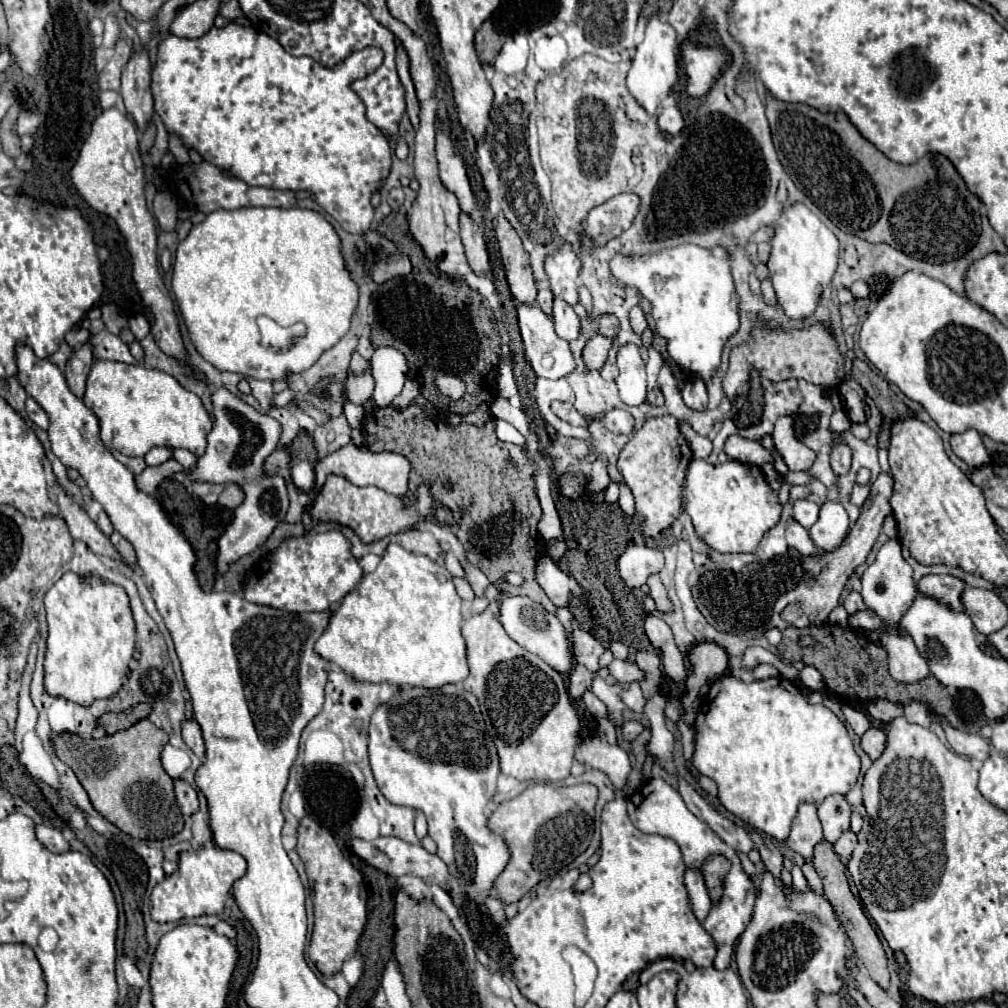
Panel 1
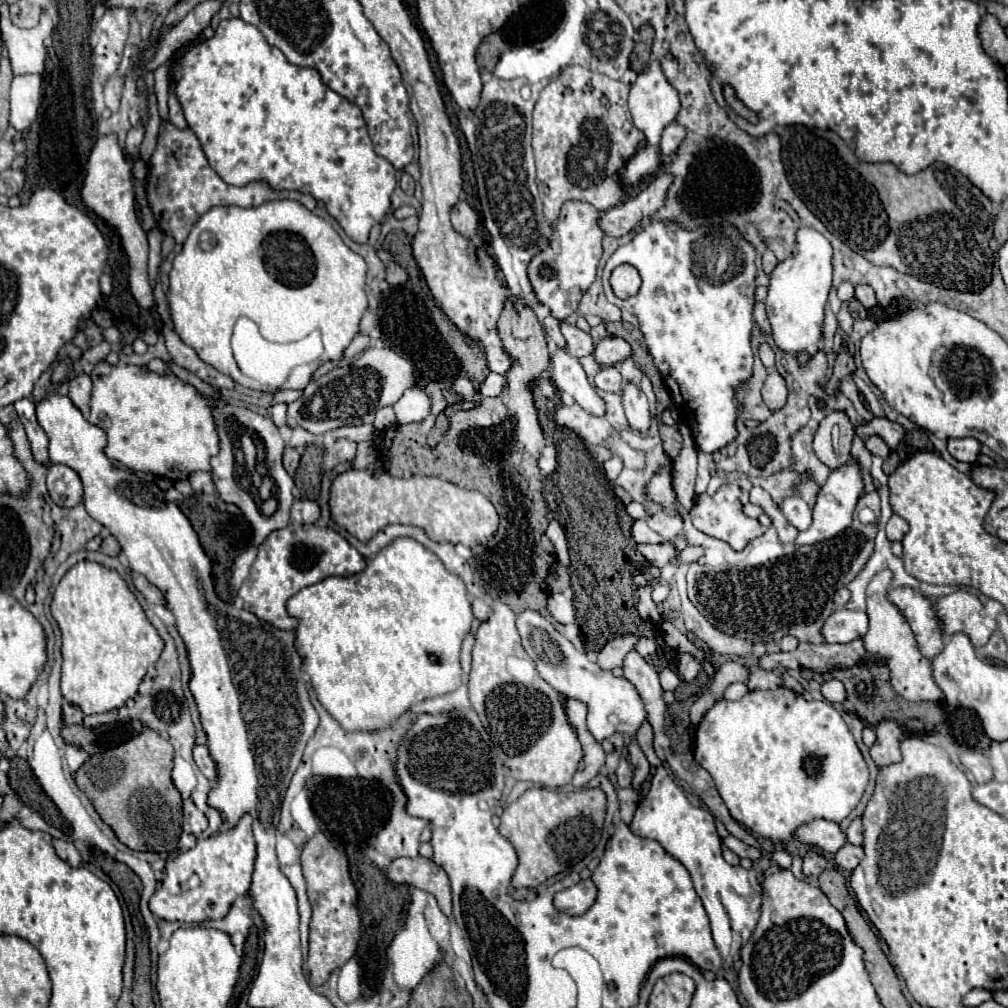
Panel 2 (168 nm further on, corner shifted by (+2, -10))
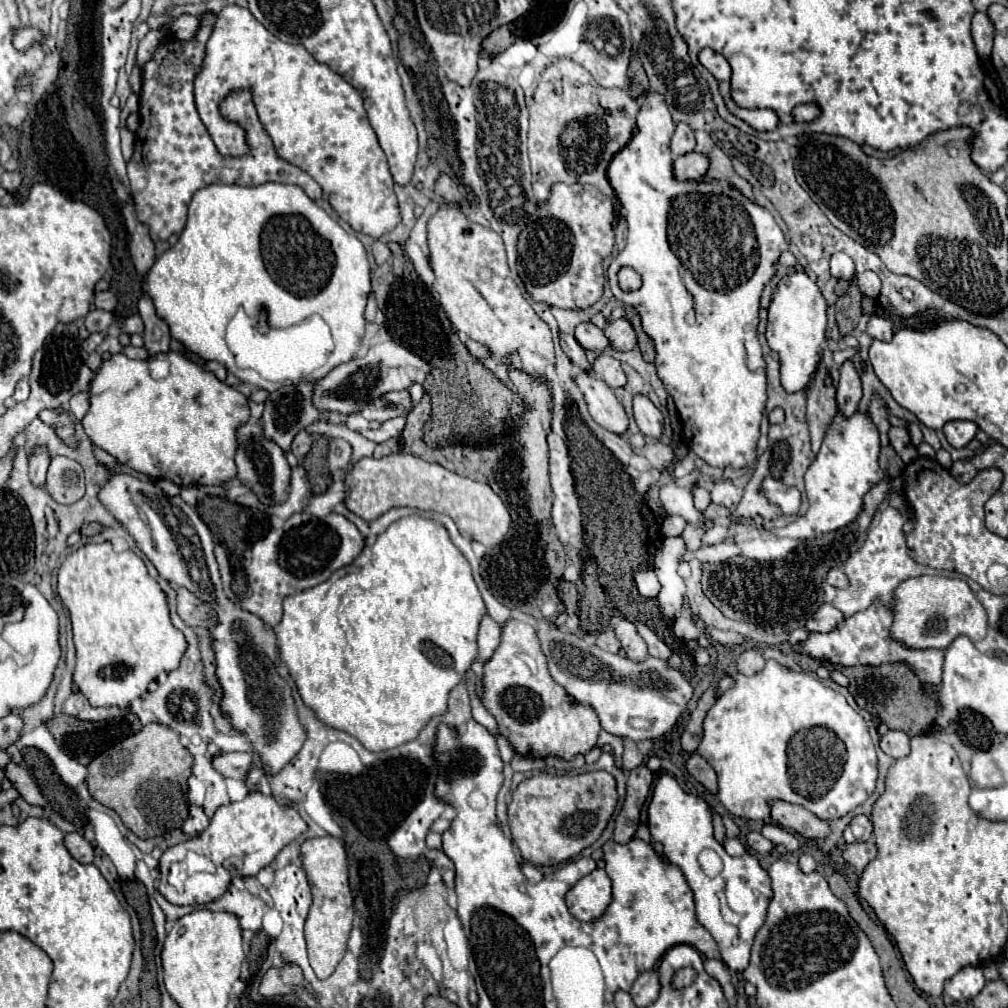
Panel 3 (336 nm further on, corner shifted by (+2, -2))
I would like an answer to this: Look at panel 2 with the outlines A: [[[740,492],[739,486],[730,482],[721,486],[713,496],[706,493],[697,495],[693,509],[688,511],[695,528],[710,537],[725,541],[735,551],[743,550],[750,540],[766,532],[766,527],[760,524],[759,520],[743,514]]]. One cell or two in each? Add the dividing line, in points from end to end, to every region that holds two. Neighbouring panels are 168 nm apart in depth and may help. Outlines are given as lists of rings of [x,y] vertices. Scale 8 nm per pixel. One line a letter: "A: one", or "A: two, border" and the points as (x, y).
A: one

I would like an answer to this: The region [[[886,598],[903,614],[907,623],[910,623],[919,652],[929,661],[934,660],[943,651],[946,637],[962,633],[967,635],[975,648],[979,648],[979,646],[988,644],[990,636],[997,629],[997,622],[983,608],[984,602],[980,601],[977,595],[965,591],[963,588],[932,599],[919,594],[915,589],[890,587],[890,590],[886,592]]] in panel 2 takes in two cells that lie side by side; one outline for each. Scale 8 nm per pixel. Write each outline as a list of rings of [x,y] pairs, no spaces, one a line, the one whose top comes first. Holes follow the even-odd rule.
[[[890,587],[886,598],[903,614],[907,623],[910,623],[919,652],[927,660],[934,660],[943,651],[946,642],[935,616],[934,599],[926,598],[908,587]]]
[[[958,588],[956,592],[951,592],[945,596],[934,597],[933,608],[935,616],[941,626],[943,637],[962,633],[973,643],[975,648],[985,646],[990,640],[990,636],[996,632],[997,622],[984,610],[984,602],[980,601],[977,595],[973,595],[963,588]]]

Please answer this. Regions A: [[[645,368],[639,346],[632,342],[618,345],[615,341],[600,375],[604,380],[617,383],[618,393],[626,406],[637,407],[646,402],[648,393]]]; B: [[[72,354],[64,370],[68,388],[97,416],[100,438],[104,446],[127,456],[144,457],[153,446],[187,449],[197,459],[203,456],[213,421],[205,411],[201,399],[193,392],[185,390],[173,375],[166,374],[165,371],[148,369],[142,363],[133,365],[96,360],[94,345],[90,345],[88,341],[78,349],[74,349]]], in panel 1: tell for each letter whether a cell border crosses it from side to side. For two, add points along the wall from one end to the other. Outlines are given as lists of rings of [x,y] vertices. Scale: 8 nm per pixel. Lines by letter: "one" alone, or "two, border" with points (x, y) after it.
A: two, border (620, 345), (615, 356), (618, 373), (617, 377), (613, 380)
B: two, border (96, 360), (90, 367), (82, 398)

